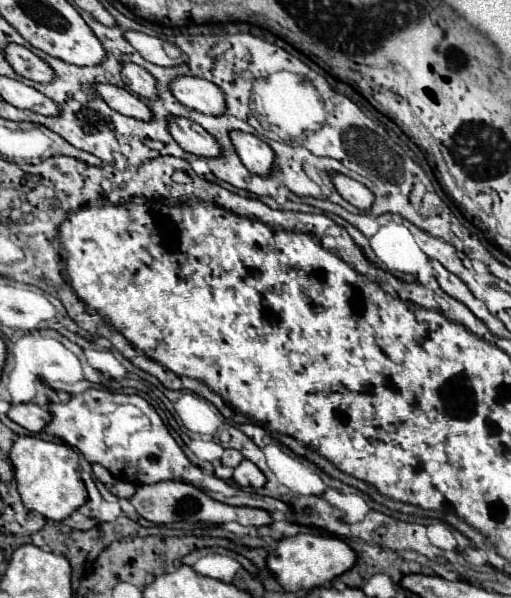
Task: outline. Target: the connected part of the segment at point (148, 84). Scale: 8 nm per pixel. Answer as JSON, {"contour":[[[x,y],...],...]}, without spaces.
{"contour":[[[121,63],[121,77],[129,91],[141,95],[143,99],[155,99],[155,79],[135,63]]]}

